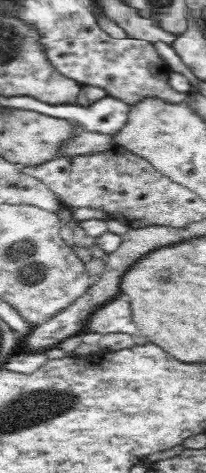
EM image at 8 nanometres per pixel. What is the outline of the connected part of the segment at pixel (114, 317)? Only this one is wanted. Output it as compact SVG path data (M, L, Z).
M115 299L111 303L105 302L101 309L93 311L93 315L85 325L87 333L128 333L129 335L139 334L138 328L133 322L133 315L130 312L130 303L126 299Z

